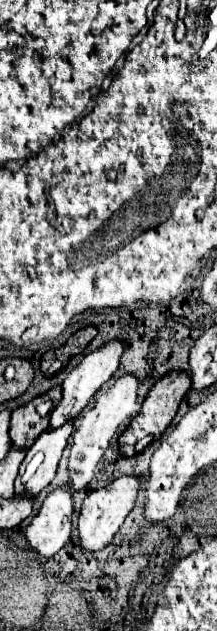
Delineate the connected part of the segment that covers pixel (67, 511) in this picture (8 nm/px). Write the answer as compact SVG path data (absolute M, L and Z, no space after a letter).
M69 487L55 489L43 501L41 511L25 529L29 549L41 557L53 557L71 537L73 491Z

